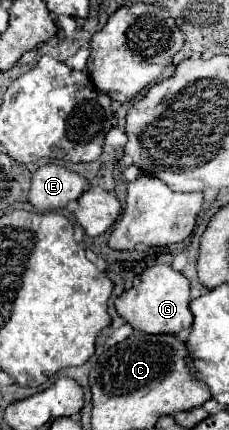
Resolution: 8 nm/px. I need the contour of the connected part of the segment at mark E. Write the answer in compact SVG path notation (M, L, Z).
M44 164L32 174L30 204L34 204L38 212L66 208L70 202L76 202L86 188L90 188L86 176L60 164Z

